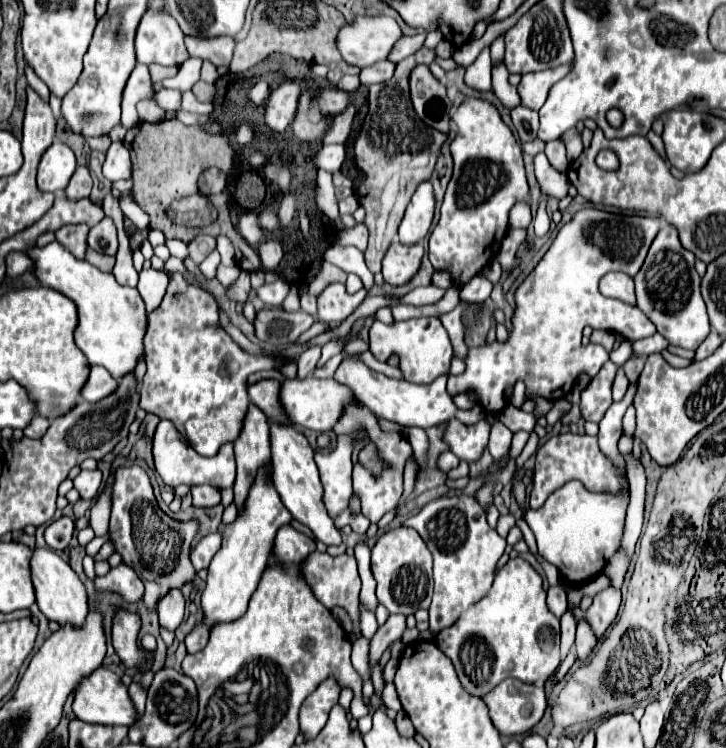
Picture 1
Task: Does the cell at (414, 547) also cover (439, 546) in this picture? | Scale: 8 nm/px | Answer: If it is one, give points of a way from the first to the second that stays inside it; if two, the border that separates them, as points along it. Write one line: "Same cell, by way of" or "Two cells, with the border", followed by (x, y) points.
Two cells, with the border (400, 524), (403, 527), (415, 529), (425, 542), (425, 545), (427, 545), (428, 550), (432, 553), (434, 591), (429, 610)

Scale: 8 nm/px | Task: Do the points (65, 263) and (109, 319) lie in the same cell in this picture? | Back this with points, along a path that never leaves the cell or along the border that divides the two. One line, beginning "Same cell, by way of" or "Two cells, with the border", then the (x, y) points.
Same cell, by way of (67, 276)

